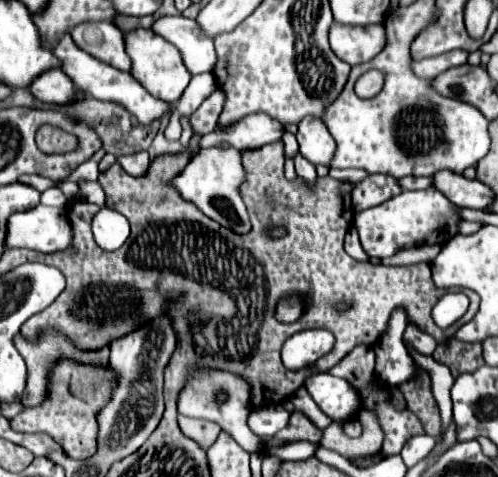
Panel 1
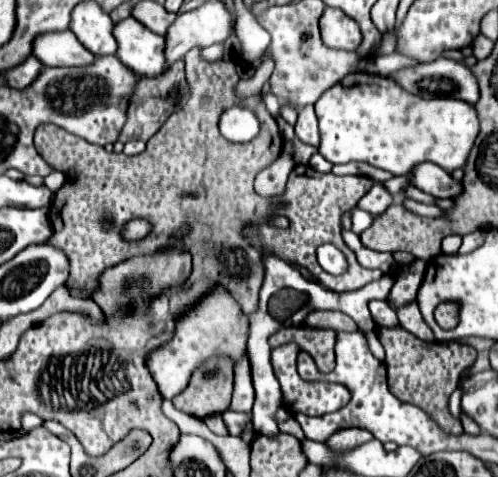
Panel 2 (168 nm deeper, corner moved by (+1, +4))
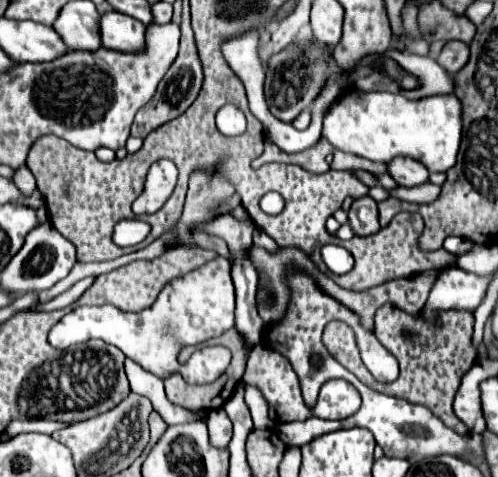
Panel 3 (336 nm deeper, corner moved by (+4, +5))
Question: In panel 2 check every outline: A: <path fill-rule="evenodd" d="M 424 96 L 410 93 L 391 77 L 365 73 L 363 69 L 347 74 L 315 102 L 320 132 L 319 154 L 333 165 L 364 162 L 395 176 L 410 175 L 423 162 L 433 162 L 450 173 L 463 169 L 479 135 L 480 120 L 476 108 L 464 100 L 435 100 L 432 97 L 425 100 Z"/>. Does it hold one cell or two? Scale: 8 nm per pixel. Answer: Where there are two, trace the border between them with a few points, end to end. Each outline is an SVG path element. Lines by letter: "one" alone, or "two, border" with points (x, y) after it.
A: one

